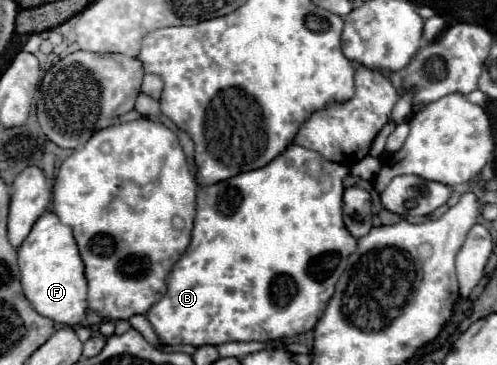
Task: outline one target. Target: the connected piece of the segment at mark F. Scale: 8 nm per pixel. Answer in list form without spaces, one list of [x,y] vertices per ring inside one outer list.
[[[47,211],[37,219],[17,253],[23,293],[33,309],[43,317],[53,319],[55,323],[71,327],[79,325],[87,317],[87,279],[73,231],[65,227],[55,213]]]

